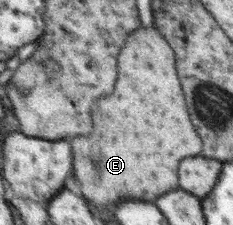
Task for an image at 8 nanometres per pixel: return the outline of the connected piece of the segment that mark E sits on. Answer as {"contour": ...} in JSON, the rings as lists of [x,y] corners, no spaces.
{"contour":[[[153,26],[139,27],[130,33],[118,65],[118,89],[92,107],[94,145],[82,145],[76,136],[70,138],[74,186],[82,197],[100,207],[126,197],[154,201],[156,193],[176,189],[178,161],[198,155],[202,149],[190,125],[184,95],[178,85],[173,50],[161,33]]]}

